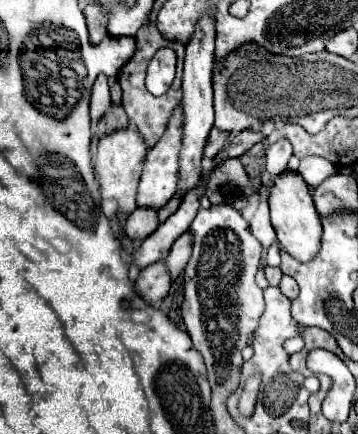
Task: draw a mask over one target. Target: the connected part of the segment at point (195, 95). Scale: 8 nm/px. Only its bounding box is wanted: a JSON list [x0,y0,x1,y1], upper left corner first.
[179,16,215,192]

